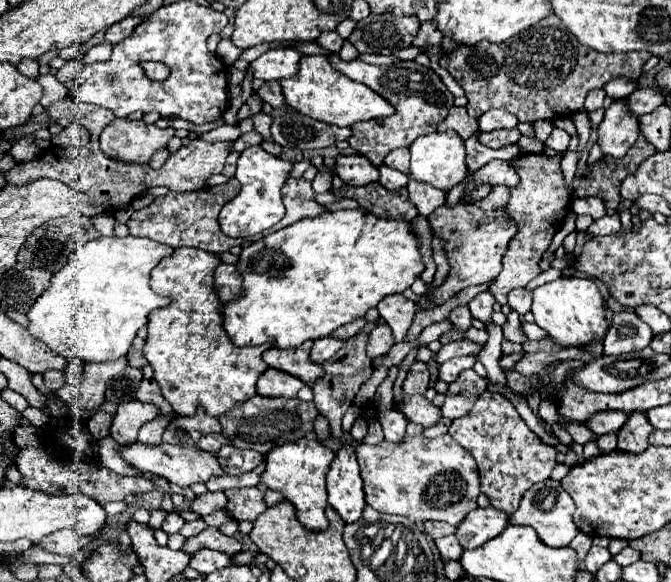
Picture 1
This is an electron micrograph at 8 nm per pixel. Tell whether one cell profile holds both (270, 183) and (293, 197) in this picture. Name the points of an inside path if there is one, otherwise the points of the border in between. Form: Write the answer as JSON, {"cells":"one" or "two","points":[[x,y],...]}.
{"cells":"two","points":[[253,239],[255,235],[269,230],[284,218],[285,206],[282,200],[282,188],[288,177]]}

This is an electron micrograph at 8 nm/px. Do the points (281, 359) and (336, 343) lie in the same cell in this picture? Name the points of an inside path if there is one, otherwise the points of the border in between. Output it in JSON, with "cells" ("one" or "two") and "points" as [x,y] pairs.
{"cells":"two","points":[[313,341],[313,346],[309,353],[309,359],[312,359],[313,363],[322,364]]}

